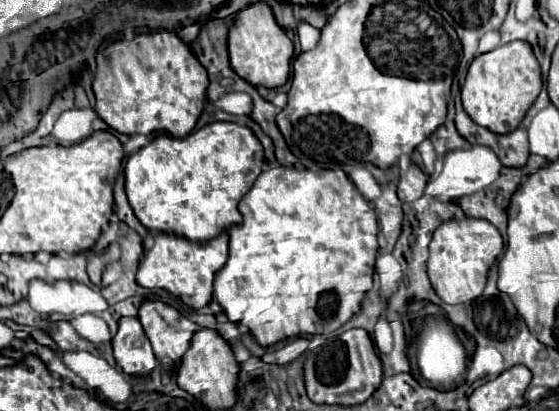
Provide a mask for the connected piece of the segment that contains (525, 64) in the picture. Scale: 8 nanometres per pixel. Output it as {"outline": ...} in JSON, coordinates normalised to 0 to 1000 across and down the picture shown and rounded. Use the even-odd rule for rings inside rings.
{"outline":[[[921,97],[900,107],[871,131],[857,131],[835,175],[832,204],[825,214],[828,263],[857,307],[871,307],[889,326],[911,326],[928,307],[946,258],[957,248],[971,209],[964,151],[950,122],[946,102]]]}

